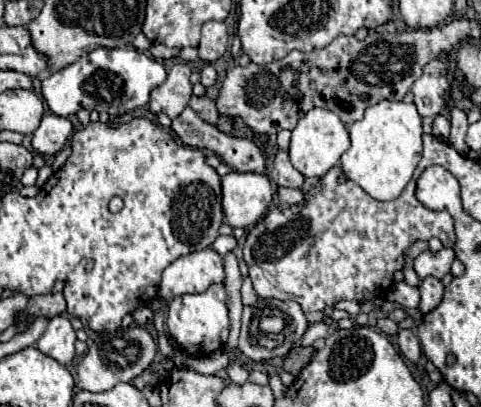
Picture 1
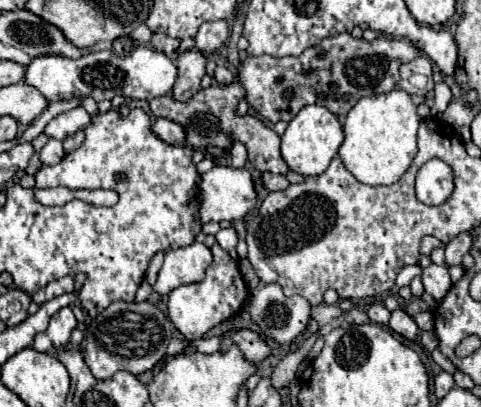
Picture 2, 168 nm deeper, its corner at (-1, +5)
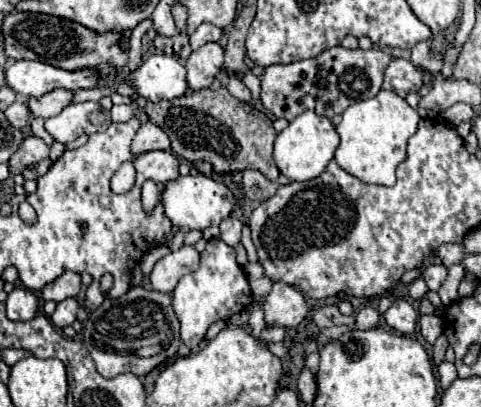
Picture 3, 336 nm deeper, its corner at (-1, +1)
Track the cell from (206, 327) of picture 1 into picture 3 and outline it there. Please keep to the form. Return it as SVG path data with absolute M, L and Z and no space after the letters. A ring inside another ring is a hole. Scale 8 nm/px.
M214 238L206 244L204 252L200 254L198 270L182 276L172 292L174 312L180 320L182 340L188 348L196 348L200 344L210 324L218 320L226 322L236 310L244 310L252 290L246 280L244 268L236 262L236 250L226 242L218 242L218 240L220 238Z

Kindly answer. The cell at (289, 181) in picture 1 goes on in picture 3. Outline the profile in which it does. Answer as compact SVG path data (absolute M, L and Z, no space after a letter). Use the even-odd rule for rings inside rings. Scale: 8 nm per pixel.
M220 86L218 90L190 90L174 100L148 102L146 114L152 124L168 132L172 152L192 164L206 160L212 164L216 174L254 168L268 180L278 178L278 168L272 158L272 146L276 140L272 122L266 116L252 112L246 102L236 100L226 86Z

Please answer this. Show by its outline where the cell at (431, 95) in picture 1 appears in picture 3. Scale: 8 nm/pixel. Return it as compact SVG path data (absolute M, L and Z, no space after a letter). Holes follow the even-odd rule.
M392 60L388 64L388 78L386 78L386 70L384 70L382 88L392 90L392 84L390 84L392 78L406 78L408 82L412 82L414 90L420 90L420 86L422 86L422 72L418 72L410 60Z

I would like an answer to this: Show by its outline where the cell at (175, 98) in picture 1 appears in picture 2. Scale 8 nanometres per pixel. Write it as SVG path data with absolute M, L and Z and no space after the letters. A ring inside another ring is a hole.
M188 50L180 54L176 68L178 80L172 88L172 98L186 102L200 90L200 80L206 74L206 56L200 50Z

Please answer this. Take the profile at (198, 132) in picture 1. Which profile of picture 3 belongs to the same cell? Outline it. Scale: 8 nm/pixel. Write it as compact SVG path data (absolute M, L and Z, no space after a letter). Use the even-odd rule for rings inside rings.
M146 122L134 136L132 140L132 154L138 156L142 152L150 152L150 150L170 150L170 140L168 136L162 132L162 128L158 128L152 122Z

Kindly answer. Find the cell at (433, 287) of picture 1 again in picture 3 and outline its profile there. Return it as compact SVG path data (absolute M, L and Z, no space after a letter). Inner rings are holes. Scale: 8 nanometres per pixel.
M438 264L438 266L428 266L428 268L424 268L422 278L424 278L428 290L438 292L438 288L440 288L440 286L444 284L444 280L446 280L446 274L448 274L448 268L446 268L444 264Z

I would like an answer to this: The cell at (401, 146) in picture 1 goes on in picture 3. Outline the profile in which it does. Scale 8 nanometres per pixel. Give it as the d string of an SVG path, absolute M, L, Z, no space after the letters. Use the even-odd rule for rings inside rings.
M380 90L374 98L360 100L360 102L352 104L350 108L346 108L342 112L342 120L336 126L336 132L340 136L340 146L336 150L334 160L342 170L346 170L348 174L360 178L362 182L392 186L396 182L396 166L406 158L406 144L408 144L408 138L416 132L418 122L420 122L418 112L414 108L410 108L404 98L400 98L392 90Z

